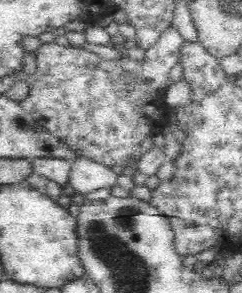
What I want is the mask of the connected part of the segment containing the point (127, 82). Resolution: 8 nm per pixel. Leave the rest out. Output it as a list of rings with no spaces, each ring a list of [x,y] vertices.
[[[169,29],[169,33],[165,33],[157,44],[147,49],[146,62],[140,64],[123,57],[114,62],[104,61],[95,53],[82,48],[63,47],[54,42],[43,44],[34,54],[37,59],[37,71],[26,76],[31,95],[20,104],[53,135],[75,148],[85,150],[85,158],[109,168],[121,166],[128,156],[135,154],[139,157],[141,140],[152,136],[157,123],[161,123],[163,94],[166,90],[164,87],[167,88],[166,81],[172,67],[181,61],[184,45],[185,42],[177,29]]]

